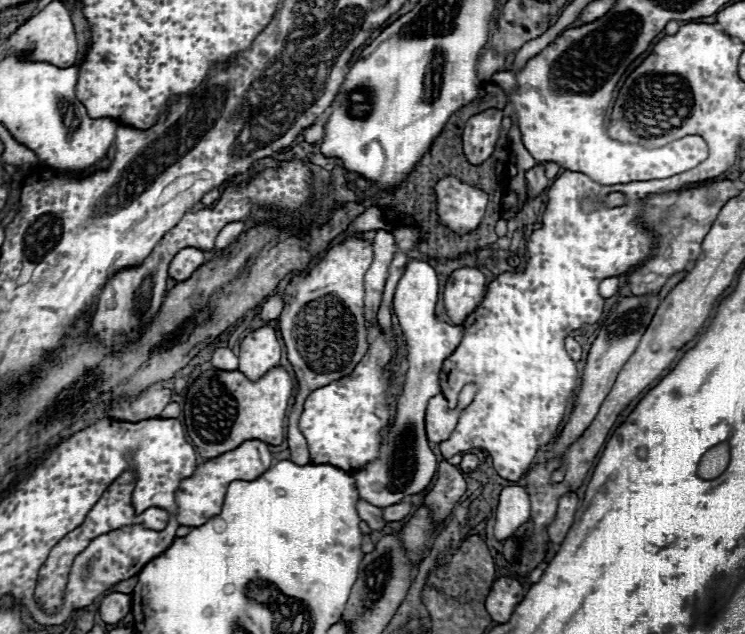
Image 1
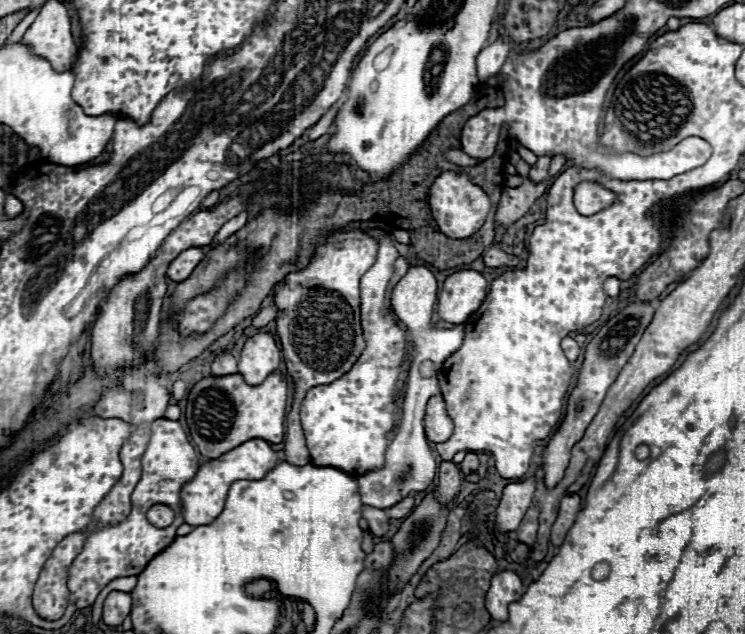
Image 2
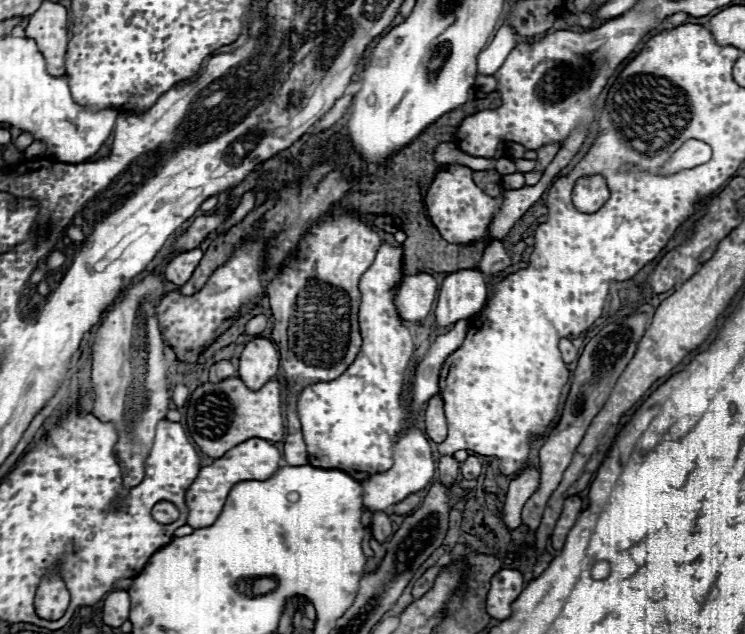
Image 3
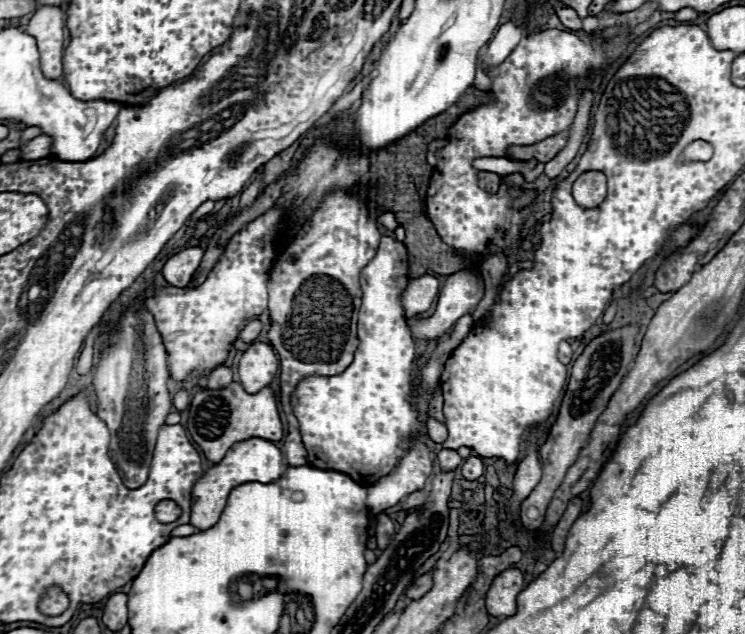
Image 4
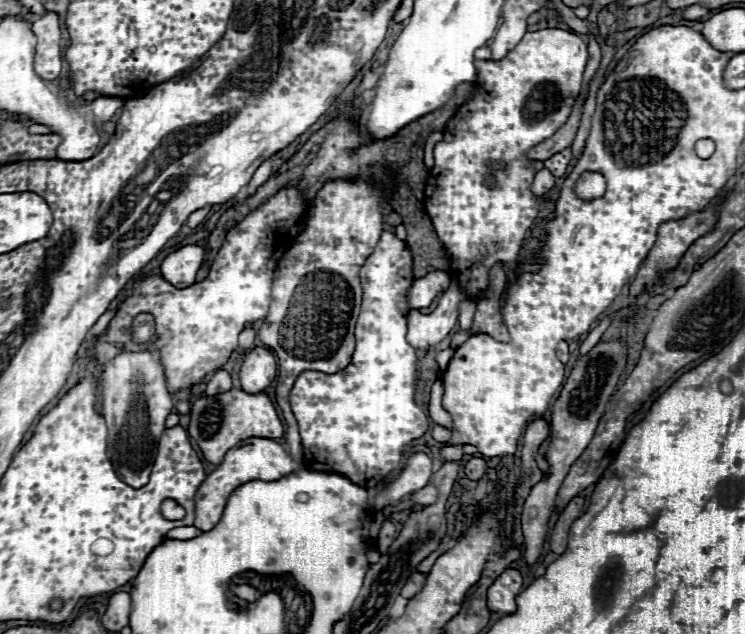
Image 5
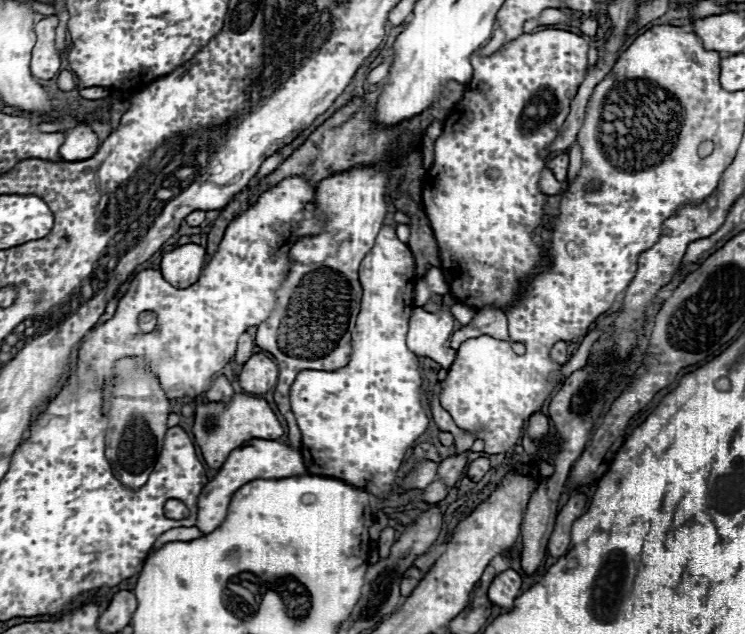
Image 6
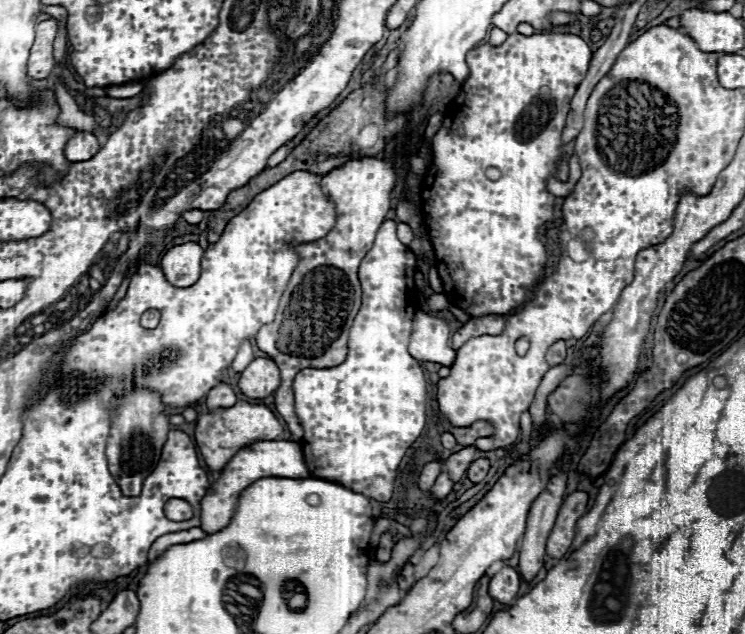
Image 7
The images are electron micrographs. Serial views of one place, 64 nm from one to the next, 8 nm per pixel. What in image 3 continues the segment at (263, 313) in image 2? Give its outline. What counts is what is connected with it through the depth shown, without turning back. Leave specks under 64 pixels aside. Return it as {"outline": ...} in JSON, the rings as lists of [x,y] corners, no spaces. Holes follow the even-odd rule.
{"outline":[[[258,314],[258,316],[254,316],[254,318],[246,324],[246,332],[248,332],[250,336],[258,336],[258,334],[266,328],[266,322],[268,322],[268,316],[266,316],[266,314]]]}

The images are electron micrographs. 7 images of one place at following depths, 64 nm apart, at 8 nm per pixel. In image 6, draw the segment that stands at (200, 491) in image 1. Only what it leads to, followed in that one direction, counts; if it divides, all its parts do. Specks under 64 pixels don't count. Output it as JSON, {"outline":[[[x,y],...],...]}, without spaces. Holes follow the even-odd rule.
{"outline":[[[254,438],[254,440],[248,442],[248,446],[232,450],[230,456],[226,458],[226,462],[222,464],[222,468],[218,470],[218,474],[202,488],[202,492],[198,496],[198,524],[196,526],[204,534],[208,534],[216,526],[220,526],[226,518],[232,494],[240,486],[244,486],[244,484],[248,484],[256,478],[274,480],[274,478],[288,478],[288,476],[300,476],[300,474],[306,474],[306,466],[304,466],[302,454],[298,450],[292,450],[290,446],[286,446],[282,442],[276,442],[276,440]]]}

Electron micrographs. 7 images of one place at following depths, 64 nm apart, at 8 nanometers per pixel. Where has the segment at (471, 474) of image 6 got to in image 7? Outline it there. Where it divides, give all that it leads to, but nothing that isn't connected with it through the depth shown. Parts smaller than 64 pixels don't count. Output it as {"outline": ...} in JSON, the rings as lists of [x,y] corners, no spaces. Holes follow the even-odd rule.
{"outline":[[[478,458],[478,460],[474,460],[472,464],[470,464],[470,468],[468,468],[468,478],[476,484],[476,482],[480,482],[480,480],[484,480],[484,476],[488,474],[488,468],[490,468],[490,462],[488,462],[488,458]]]}

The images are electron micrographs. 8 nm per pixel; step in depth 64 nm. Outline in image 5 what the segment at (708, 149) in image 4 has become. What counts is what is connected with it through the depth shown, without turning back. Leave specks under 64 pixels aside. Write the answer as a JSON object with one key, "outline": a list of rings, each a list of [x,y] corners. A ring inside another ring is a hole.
{"outline":[[[698,140],[698,142],[694,144],[694,152],[696,152],[696,156],[700,156],[700,158],[710,158],[710,156],[714,154],[714,144],[712,144],[712,140]]]}

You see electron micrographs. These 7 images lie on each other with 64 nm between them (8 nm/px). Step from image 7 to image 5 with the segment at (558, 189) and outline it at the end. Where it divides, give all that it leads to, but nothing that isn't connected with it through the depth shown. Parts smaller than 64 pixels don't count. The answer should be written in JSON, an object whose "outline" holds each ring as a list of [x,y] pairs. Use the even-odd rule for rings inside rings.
{"outline":[[[544,168],[544,170],[540,170],[540,172],[536,172],[536,178],[534,178],[534,182],[532,182],[532,192],[536,194],[536,196],[542,196],[542,194],[546,194],[552,186],[554,186],[554,176]]]}

